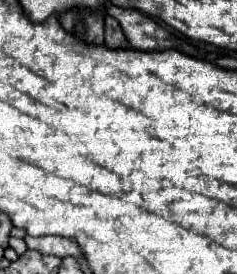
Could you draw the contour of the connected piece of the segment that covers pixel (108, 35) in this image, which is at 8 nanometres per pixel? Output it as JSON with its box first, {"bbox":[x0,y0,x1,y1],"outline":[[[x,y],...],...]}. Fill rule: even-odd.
{"bbox":[105,16,127,48],"outline":[[[105,16],[105,46],[107,48],[127,48],[125,34],[119,22],[111,16]]]}

